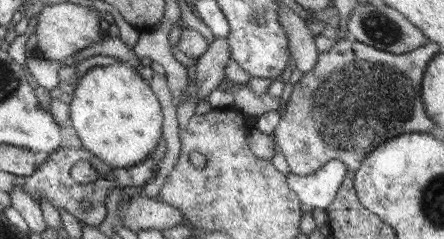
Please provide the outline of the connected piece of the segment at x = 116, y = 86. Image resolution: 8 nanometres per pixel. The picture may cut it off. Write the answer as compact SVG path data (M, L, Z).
M113 61L105 67L94 67L77 81L69 104L72 127L83 147L96 158L114 168L128 168L146 159L155 151L163 139L163 112L161 96L153 93L148 81L142 79L132 66L121 61Z

